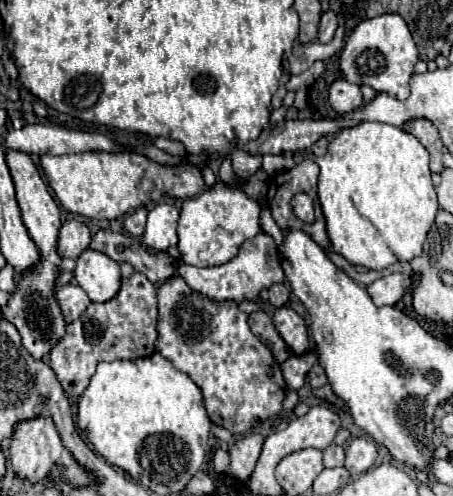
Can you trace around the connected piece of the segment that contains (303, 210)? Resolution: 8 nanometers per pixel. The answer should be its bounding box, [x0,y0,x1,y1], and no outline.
[291,194,315,224]

